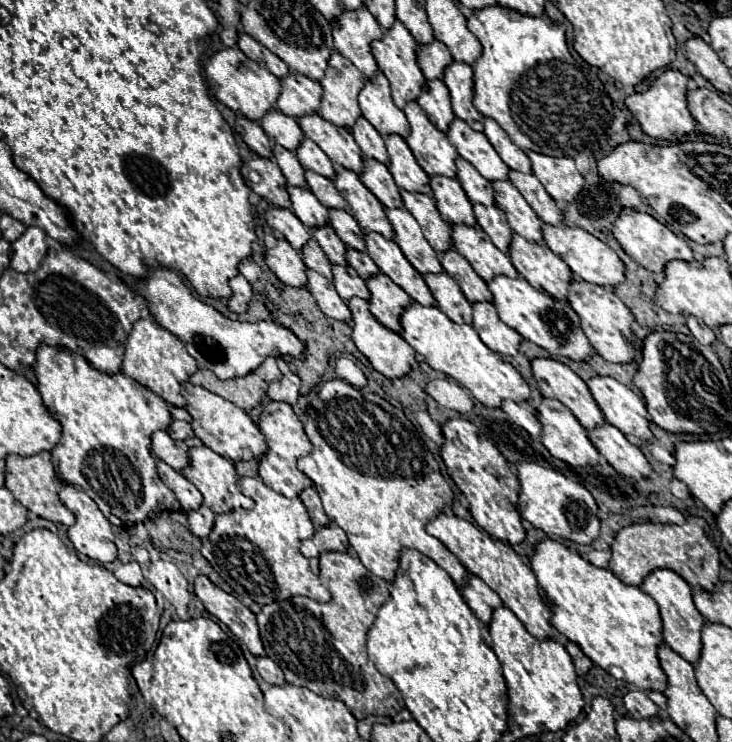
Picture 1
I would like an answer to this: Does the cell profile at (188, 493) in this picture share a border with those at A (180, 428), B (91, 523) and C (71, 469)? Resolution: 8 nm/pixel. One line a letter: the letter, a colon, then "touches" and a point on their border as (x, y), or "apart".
A: apart
B: apart
C: touches (167, 486)

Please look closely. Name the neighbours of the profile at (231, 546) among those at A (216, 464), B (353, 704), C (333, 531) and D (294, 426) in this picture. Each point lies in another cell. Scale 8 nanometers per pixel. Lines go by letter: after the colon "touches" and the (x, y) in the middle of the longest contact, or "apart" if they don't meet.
A: touches (240, 507)
B: touches (306, 596)
C: touches (301, 544)
D: touches (276, 491)

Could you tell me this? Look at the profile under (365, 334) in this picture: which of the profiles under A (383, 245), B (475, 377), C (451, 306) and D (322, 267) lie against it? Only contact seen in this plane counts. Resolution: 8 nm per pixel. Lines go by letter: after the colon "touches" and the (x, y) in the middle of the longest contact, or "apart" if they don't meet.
A: apart
B: touches (409, 344)
C: apart
D: apart

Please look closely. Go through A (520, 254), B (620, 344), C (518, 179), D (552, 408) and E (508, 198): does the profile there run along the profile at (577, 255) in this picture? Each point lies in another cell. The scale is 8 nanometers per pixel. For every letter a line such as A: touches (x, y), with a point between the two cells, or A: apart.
A: touches (561, 258)
B: touches (593, 282)
C: touches (553, 224)
D: apart
E: touches (542, 235)

